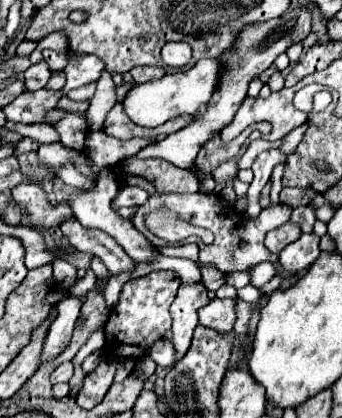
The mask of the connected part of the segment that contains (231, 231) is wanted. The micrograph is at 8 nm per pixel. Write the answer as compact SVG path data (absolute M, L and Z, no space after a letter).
M185 193L185 195L165 195L165 197L149 197L141 207L139 211L135 213L135 227L140 231L152 244L168 246L169 243L161 238L153 235L149 229L145 226L145 217L149 211L157 209L157 207L167 207L175 213L181 215L183 221L187 223L194 223L199 227L205 227L205 229L213 229L215 233L215 243L213 245L197 245L199 247L199 259L197 259L197 265L203 267L203 265L213 265L215 269L219 269L221 273L233 273L233 271L247 271L263 261L277 261L279 255L273 255L265 245L263 245L263 239L265 235L283 225L285 221L289 221L289 215L291 215L291 207L287 205L275 205L275 207L267 207L259 213L257 219L245 219L241 217L237 211L231 209L231 205L221 205L219 203L219 195L207 195L207 193Z

